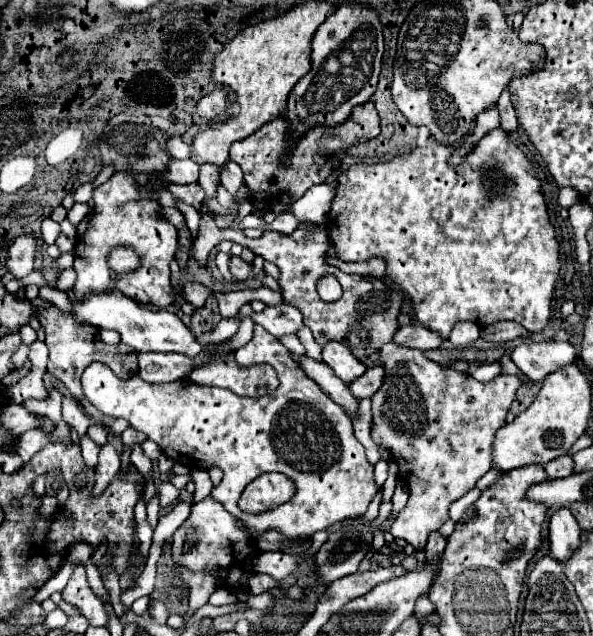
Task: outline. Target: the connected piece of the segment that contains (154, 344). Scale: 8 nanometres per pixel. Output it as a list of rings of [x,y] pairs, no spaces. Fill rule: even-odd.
[[[73,287],[59,289],[59,291],[63,291],[69,297],[71,305],[73,305],[71,315],[77,319],[79,325],[91,325],[97,329],[113,329],[121,335],[121,341],[125,345],[133,347],[135,351],[171,351],[171,353],[183,353],[187,357],[197,357],[197,353],[199,353],[199,343],[195,341],[195,335],[171,311],[145,309],[137,301],[133,301],[131,297],[123,295],[117,289],[107,291],[107,293],[93,291],[93,293],[85,293],[81,297],[77,297]]]

